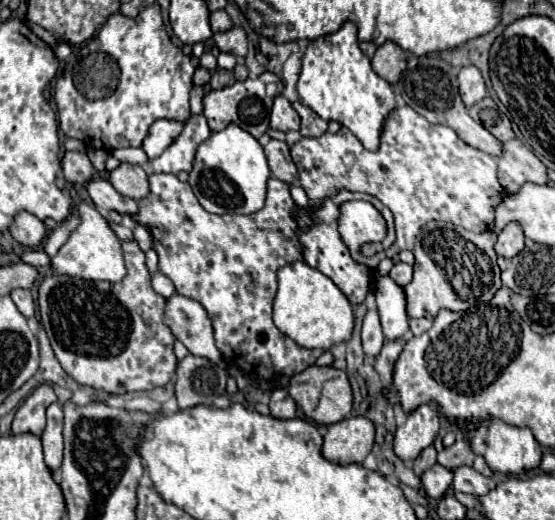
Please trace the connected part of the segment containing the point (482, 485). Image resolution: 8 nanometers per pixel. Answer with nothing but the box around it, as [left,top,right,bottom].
[452,466,496,496]

